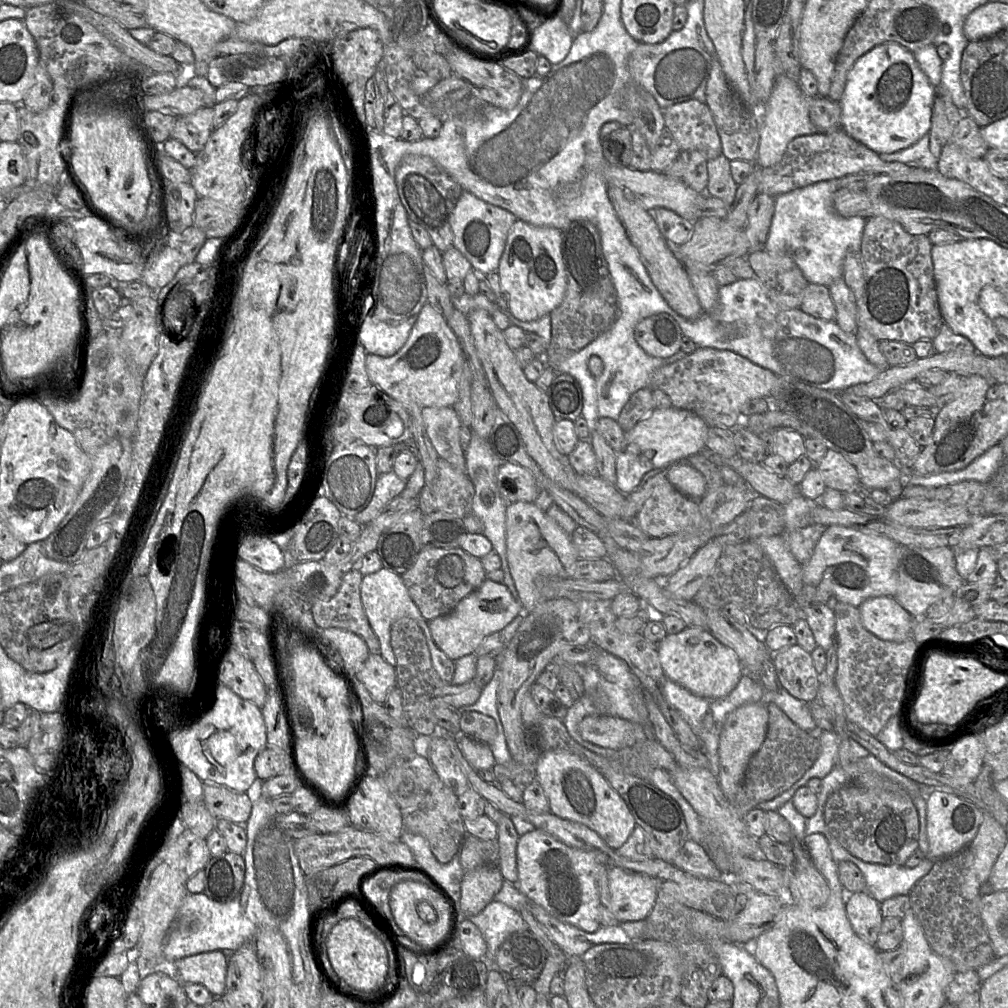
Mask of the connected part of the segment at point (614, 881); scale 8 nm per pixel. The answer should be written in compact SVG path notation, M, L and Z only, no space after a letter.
M609 867L612 911L617 922L639 921L652 911L658 895L655 882L648 876Z

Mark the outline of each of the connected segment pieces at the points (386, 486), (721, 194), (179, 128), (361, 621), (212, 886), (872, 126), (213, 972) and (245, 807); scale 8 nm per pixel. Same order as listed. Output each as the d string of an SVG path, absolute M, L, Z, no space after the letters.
M393 471L378 476L373 497L368 506L355 515L353 520L361 526L368 525L379 512L406 487L406 480L399 478Z
M723 155L707 161L708 184L705 192L706 195L722 199L729 206L738 188L731 175L730 161Z
M204 106L193 113L177 117L171 138L198 153L213 131L213 106Z
M358 570L347 572L337 593L328 600L319 600L311 606L311 613L320 629L339 628L361 637L370 653L380 654L379 640L365 614L360 586L363 575Z
M230 851L221 856L212 856L203 872L205 877L203 893L219 902L230 901L240 893L244 884L244 858Z
M897 43L876 46L861 56L847 74L841 106L841 130L878 154L903 150L931 129L935 86L920 69L914 54Z
M214 950L178 959L173 966L183 984L201 984L216 998L225 990L228 958L225 952Z
M203 782L203 801L216 819L245 824L249 819L252 802L246 792L237 792L214 782Z

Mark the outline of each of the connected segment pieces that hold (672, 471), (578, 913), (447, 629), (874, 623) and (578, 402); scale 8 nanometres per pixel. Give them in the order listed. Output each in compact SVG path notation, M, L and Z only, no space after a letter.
M678 462L670 466L667 479L682 494L701 499L706 493L704 476L689 462Z
M536 828L519 837L516 857L517 886L527 898L543 907L549 914L559 920L588 933L593 933L601 927L599 922L598 870L599 865L607 865L598 861L592 851L572 847L548 832Z
M485 579L477 590L463 598L452 611L429 621L428 626L437 647L456 661L474 653L488 635L501 632L515 617L524 615L523 613L521 602L505 584Z
M891 596L868 598L858 609L866 630L885 641L902 642L911 637L917 620Z
M557 373L554 381L546 390L555 421L581 417L583 394L579 382L570 374Z

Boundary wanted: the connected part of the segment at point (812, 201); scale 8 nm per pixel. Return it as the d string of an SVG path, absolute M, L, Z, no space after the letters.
M830 179L796 188L774 198L775 210L763 250L769 254L787 254L809 283L830 286L842 278L844 261L851 251L860 251L866 218L843 217L833 206L838 179Z

